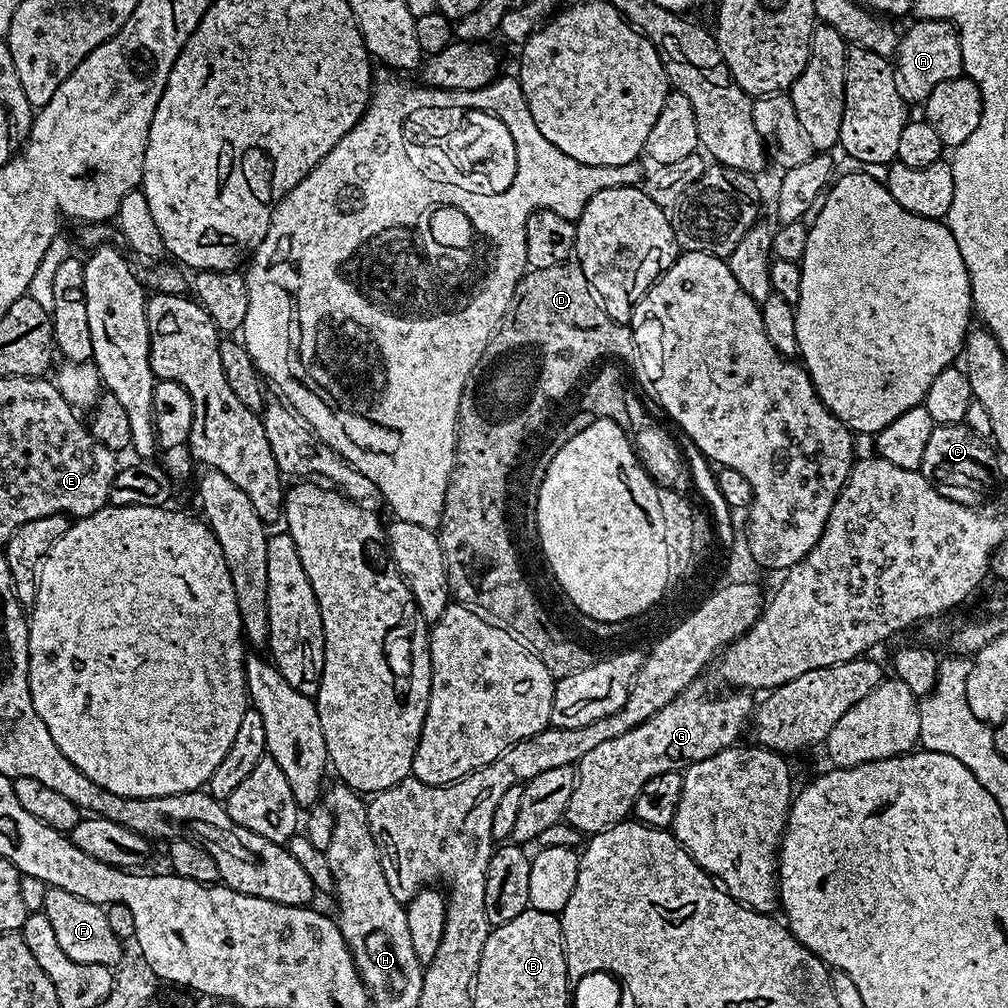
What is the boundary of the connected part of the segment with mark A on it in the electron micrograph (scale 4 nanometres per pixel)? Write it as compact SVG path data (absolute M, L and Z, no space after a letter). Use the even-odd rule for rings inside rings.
M917 19L914 22L897 43L896 69L904 94L911 101L922 102L939 82L963 75L964 63L959 33L949 21Z

